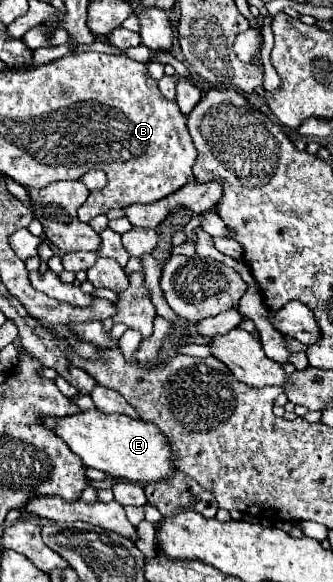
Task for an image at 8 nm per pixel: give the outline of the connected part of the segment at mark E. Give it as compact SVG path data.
M97 408L63 418L45 418L43 424L53 428L67 446L83 460L85 466L103 470L113 478L125 478L141 484L149 482L171 482L177 472L175 448L169 444L167 436L153 424L141 418L129 418L123 414L103 414Z

